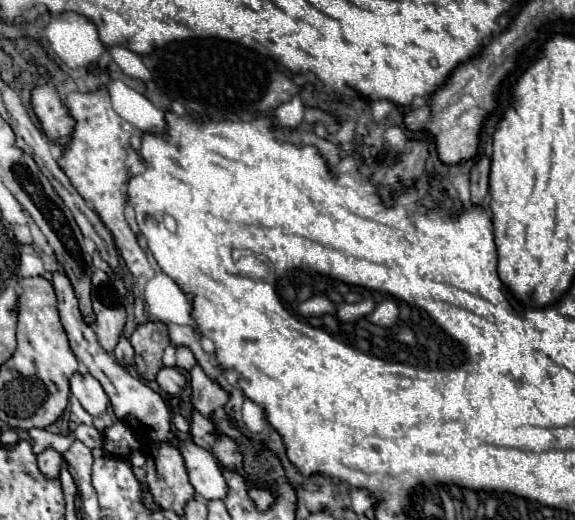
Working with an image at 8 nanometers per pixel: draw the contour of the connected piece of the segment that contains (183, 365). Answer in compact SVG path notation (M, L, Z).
M181 346L177 348L176 363L179 368L190 371L196 364L195 357L191 350L187 347Z

